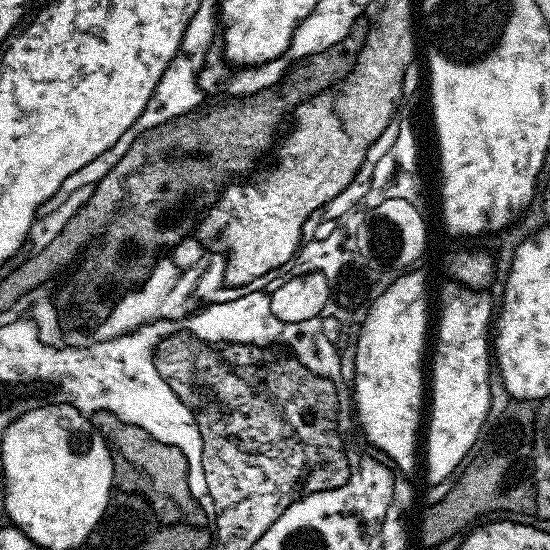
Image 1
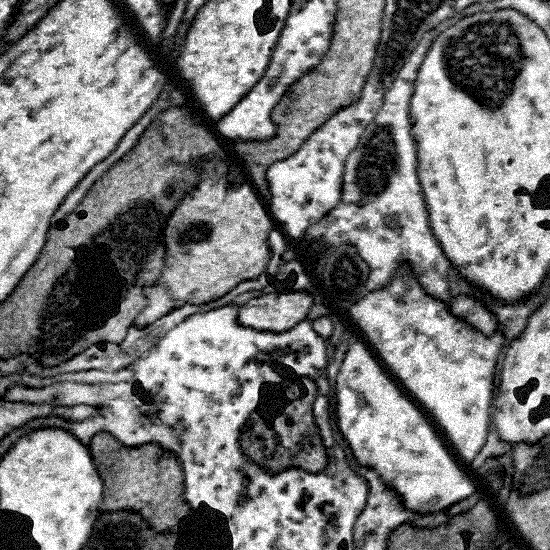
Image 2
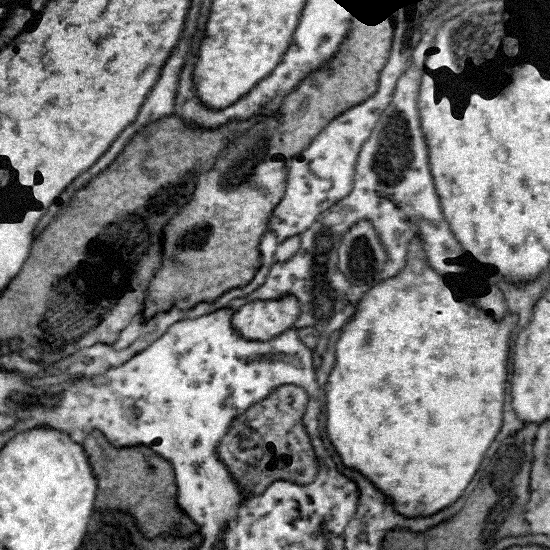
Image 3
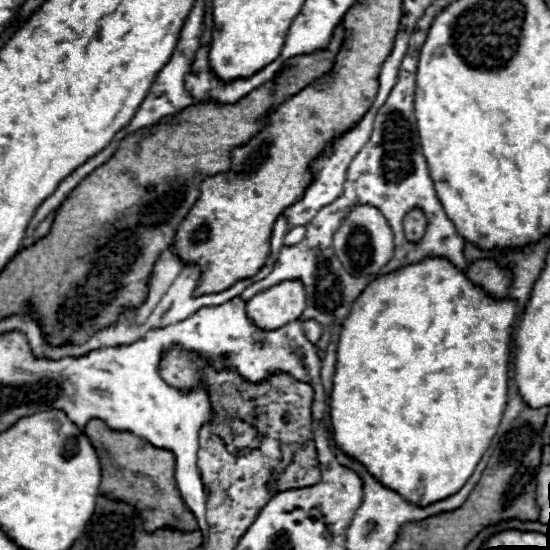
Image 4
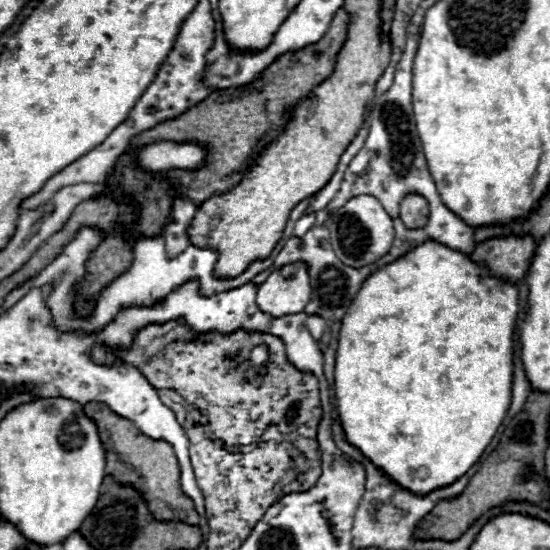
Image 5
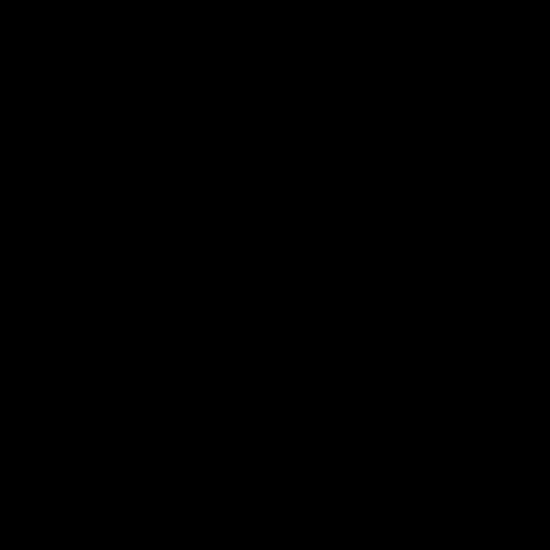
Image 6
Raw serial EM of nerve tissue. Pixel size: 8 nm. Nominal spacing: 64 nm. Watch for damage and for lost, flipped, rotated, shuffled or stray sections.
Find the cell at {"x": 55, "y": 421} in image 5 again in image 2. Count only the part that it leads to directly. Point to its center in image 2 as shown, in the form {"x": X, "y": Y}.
{"x": 48, "y": 494}

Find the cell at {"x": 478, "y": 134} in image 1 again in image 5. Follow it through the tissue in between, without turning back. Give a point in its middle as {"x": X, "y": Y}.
{"x": 492, "y": 99}

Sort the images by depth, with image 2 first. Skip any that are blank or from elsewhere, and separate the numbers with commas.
2, 3, 4, 1, 5

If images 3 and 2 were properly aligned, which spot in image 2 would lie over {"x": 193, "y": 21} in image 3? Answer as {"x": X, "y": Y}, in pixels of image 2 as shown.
{"x": 172, "y": 37}

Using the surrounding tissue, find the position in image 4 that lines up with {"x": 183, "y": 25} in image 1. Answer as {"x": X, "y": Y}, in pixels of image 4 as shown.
{"x": 178, "y": 25}

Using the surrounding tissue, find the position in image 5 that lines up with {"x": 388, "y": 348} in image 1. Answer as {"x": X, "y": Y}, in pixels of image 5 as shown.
{"x": 366, "y": 348}

